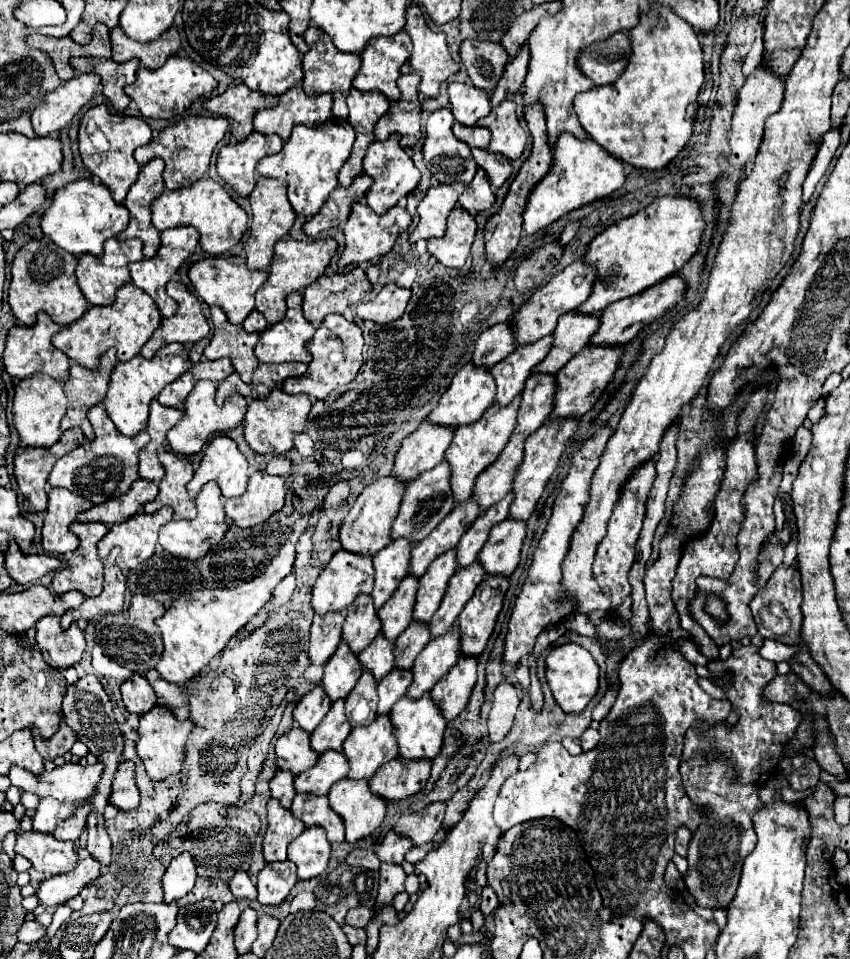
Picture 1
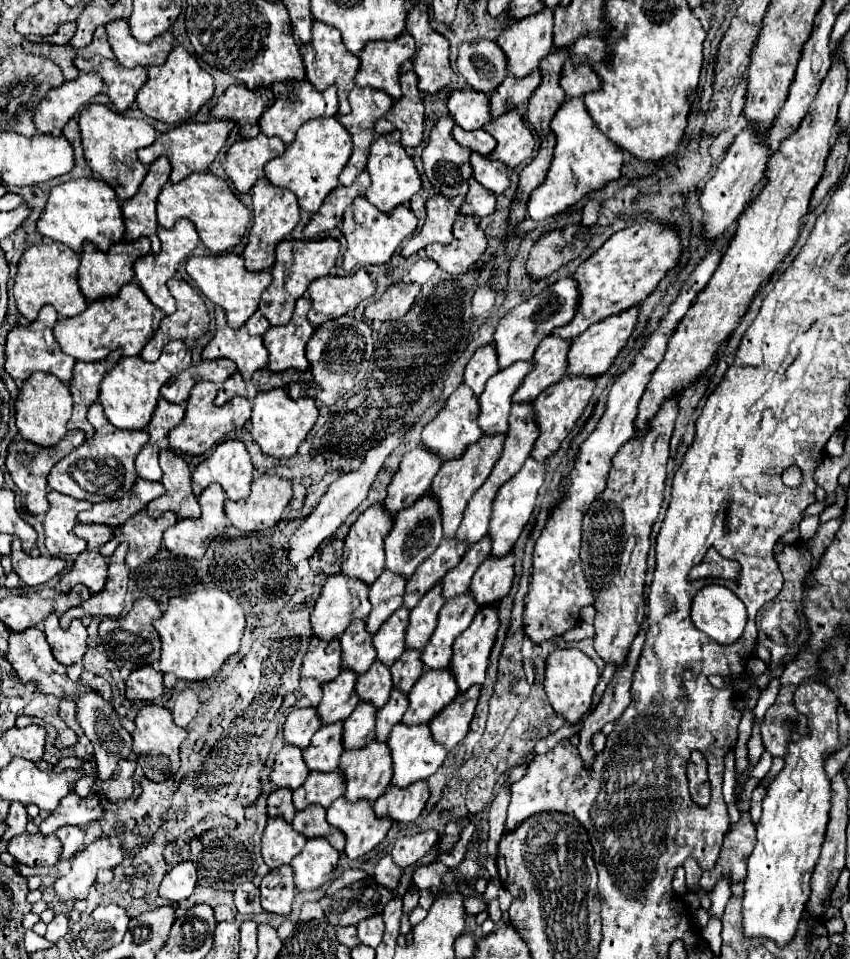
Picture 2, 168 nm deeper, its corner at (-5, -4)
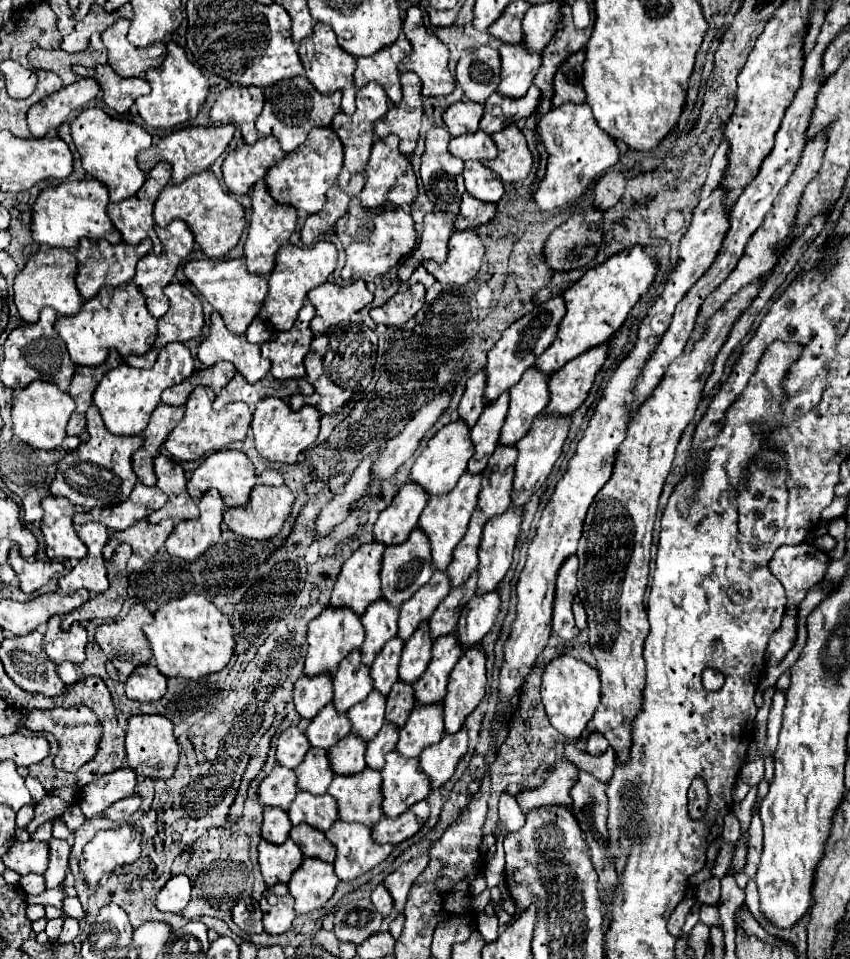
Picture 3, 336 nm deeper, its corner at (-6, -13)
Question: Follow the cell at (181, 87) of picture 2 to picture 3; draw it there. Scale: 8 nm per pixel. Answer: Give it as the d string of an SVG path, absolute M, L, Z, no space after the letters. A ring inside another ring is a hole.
M168 41L166 47L168 47L166 61L160 67L150 69L146 73L146 81L150 83L152 93L136 99L136 107L138 107L138 113L144 119L144 123L148 127L156 127L156 129L176 127L180 123L194 119L210 93L208 79L202 75L202 71L194 63L188 61L184 49L180 45L176 45L174 41Z

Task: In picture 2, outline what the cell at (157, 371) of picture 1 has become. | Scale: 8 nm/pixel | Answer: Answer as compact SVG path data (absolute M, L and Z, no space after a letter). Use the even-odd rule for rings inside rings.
M173 340L165 346L165 350L161 352L159 360L149 364L145 362L141 356L125 356L121 358L113 370L109 370L109 374L105 374L105 378L101 380L101 390L99 390L99 402L105 408L105 416L107 420L115 426L115 428L123 428L123 430L145 430L151 414L157 406L159 400L159 390L165 382L169 382L173 376L177 376L181 370L191 366L191 350L187 348L185 342L181 340Z

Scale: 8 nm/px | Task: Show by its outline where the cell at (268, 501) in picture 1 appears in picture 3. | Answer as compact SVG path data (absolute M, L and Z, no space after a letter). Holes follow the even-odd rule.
M256 485L252 489L248 505L224 511L224 523L228 525L230 531L234 531L240 537L248 537L248 539L256 539L256 541L272 539L282 529L286 517L292 511L292 505L294 505L294 495L292 495L292 491L286 485L280 485L280 487Z

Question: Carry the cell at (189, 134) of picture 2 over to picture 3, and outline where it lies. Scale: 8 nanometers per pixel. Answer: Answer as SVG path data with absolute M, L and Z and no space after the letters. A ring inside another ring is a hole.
M232 123L211 126L189 126L181 128L180 131L174 131L166 137L162 137L156 145L152 145L148 151L138 153L138 167L148 173L158 161L166 161L172 165L172 181L174 185L184 183L188 177L206 171L228 147L228 143L234 137L234 125Z

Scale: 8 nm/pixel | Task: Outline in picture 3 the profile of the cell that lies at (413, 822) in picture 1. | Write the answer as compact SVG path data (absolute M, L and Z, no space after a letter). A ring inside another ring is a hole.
M418 855L414 859L410 859L408 863L402 863L394 873L390 873L384 883L394 899L394 905L398 911L404 909L404 903L406 903L406 895L414 883L414 879L422 873L422 869L428 865L430 857L428 855Z

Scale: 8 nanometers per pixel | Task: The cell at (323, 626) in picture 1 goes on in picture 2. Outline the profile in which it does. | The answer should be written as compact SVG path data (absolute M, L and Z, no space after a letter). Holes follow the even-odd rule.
M311 638L309 650L303 658L301 678L315 678L319 684L331 682L341 674L341 646L339 640L323 642Z

